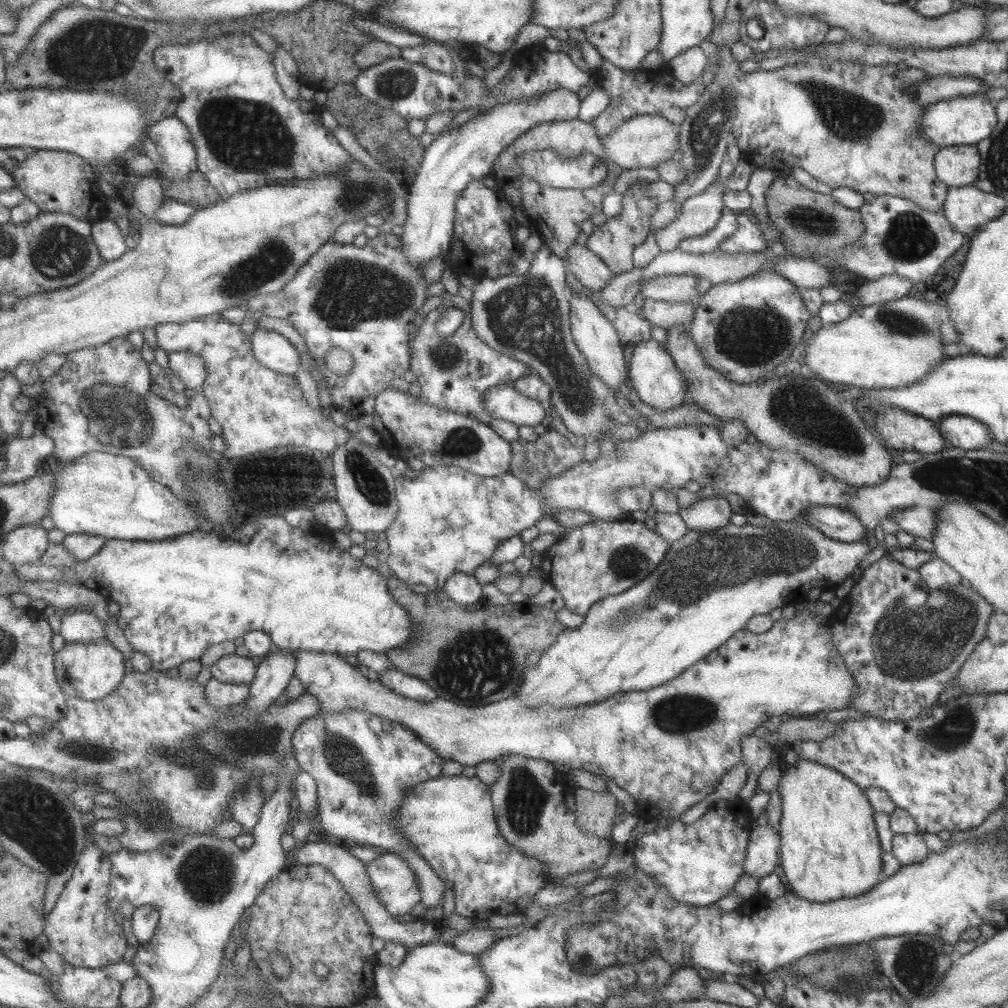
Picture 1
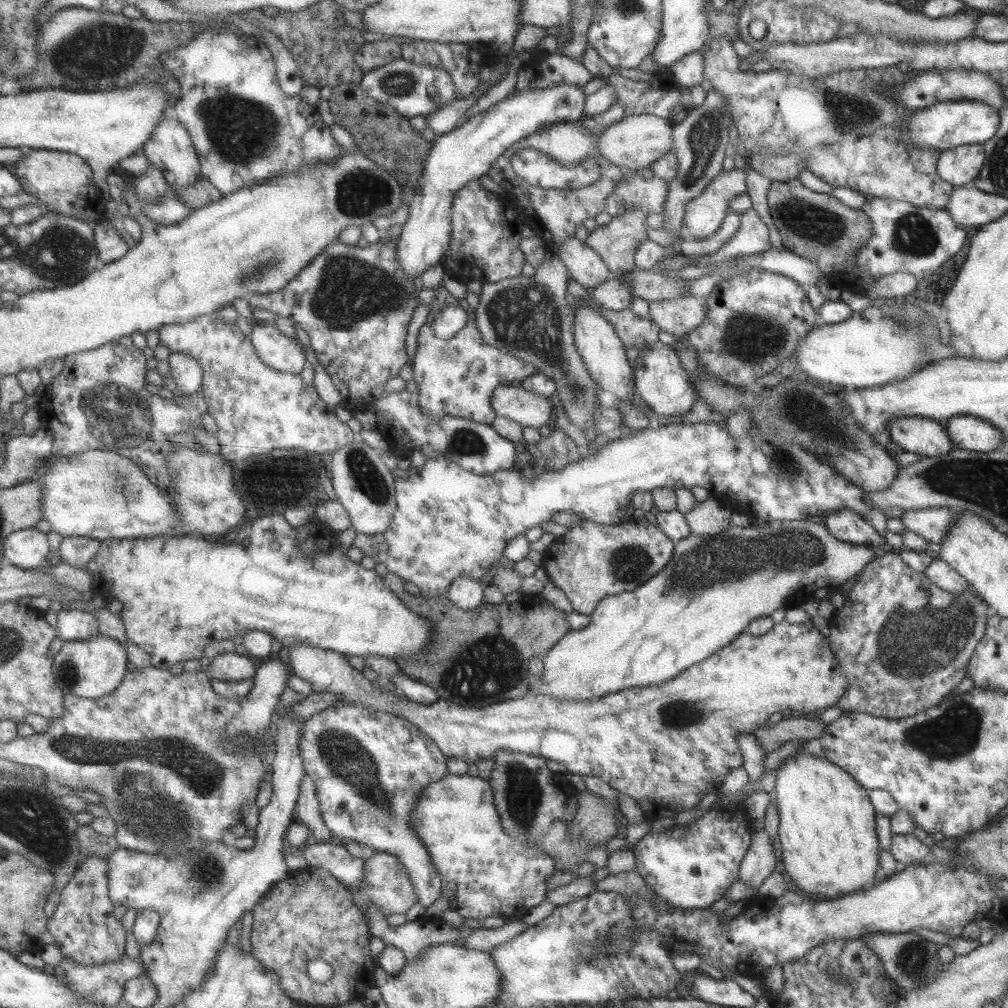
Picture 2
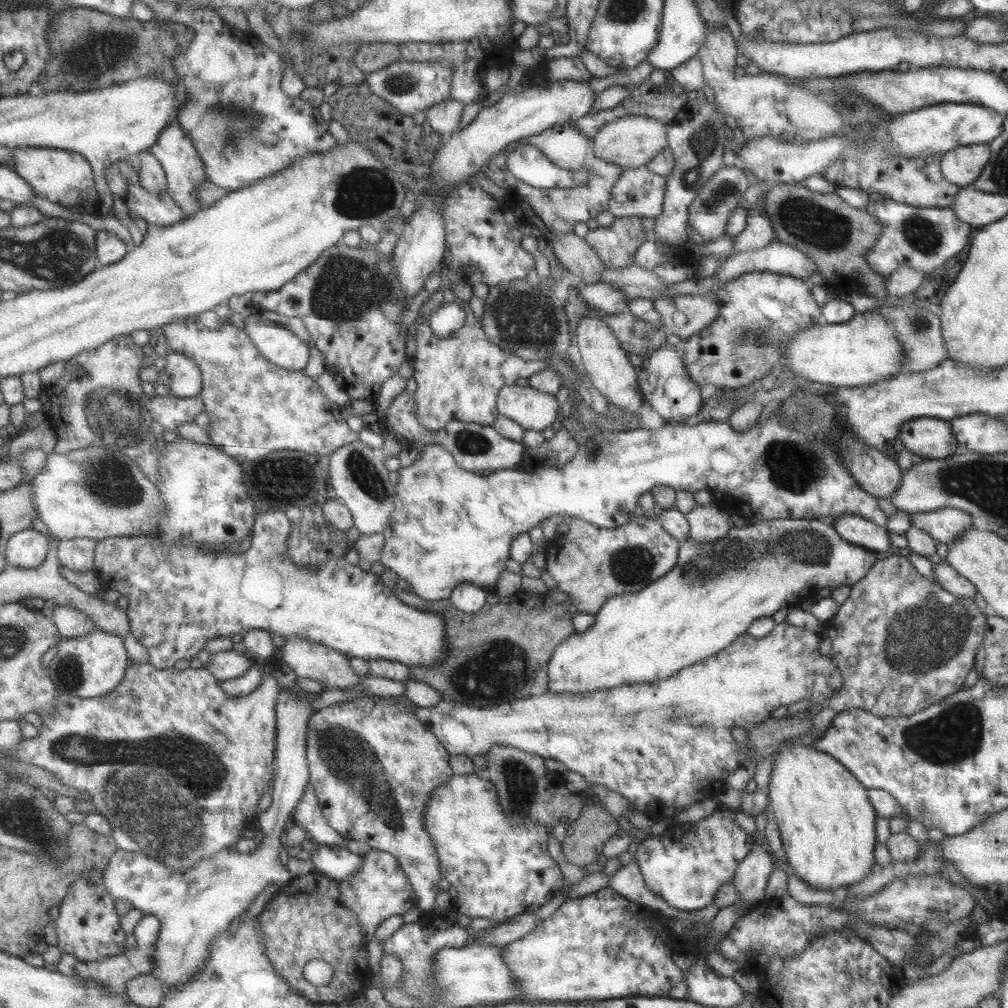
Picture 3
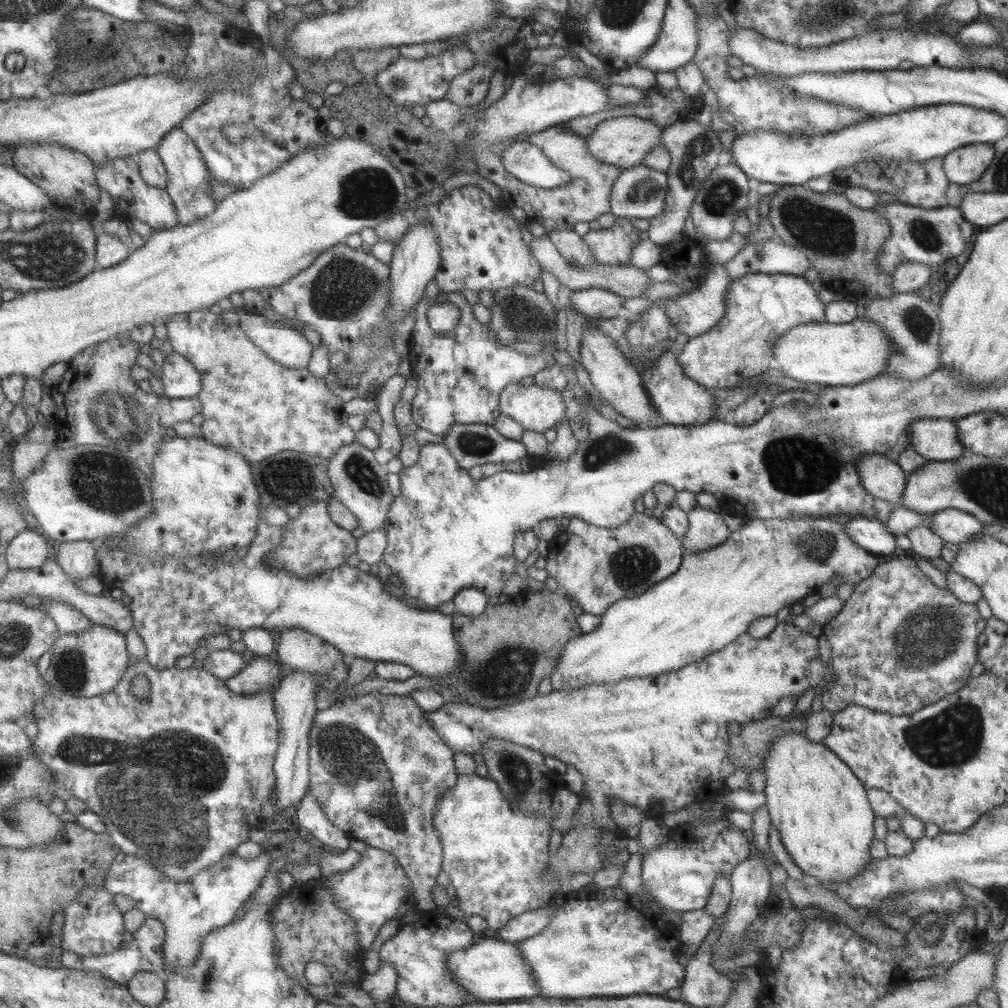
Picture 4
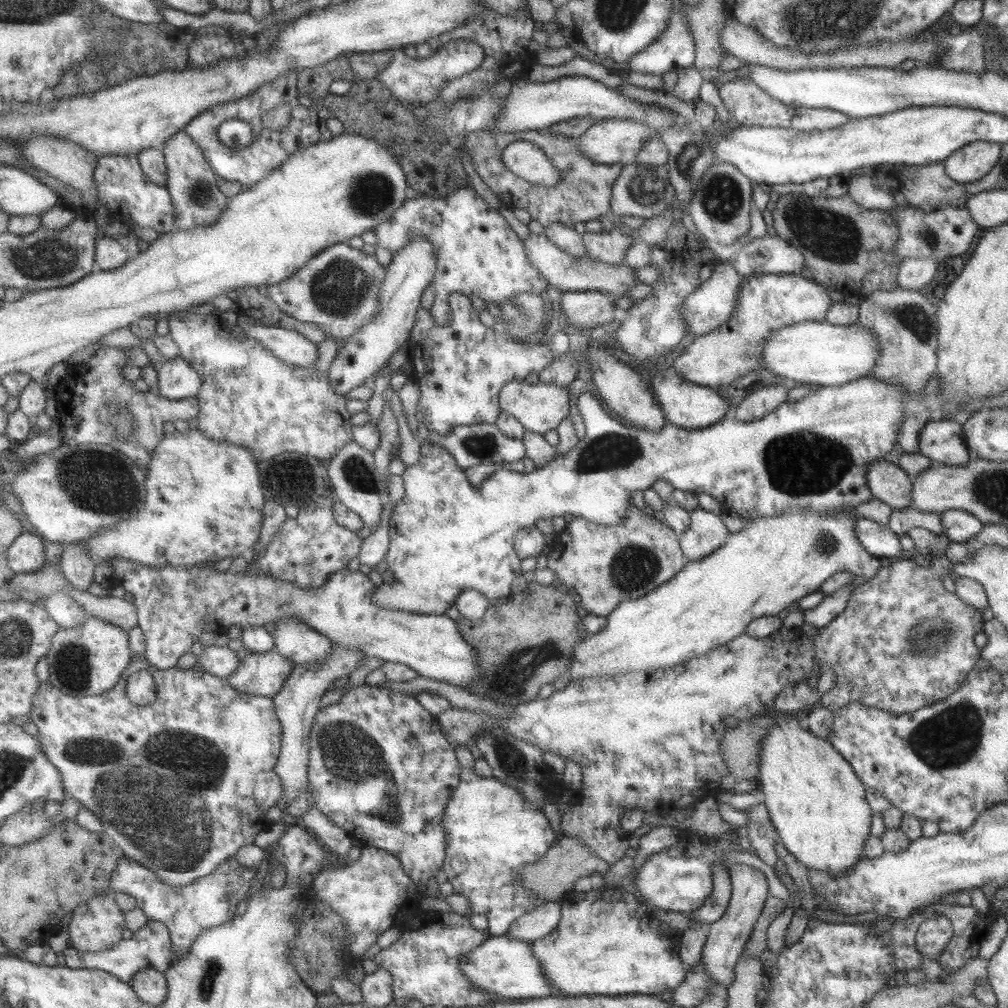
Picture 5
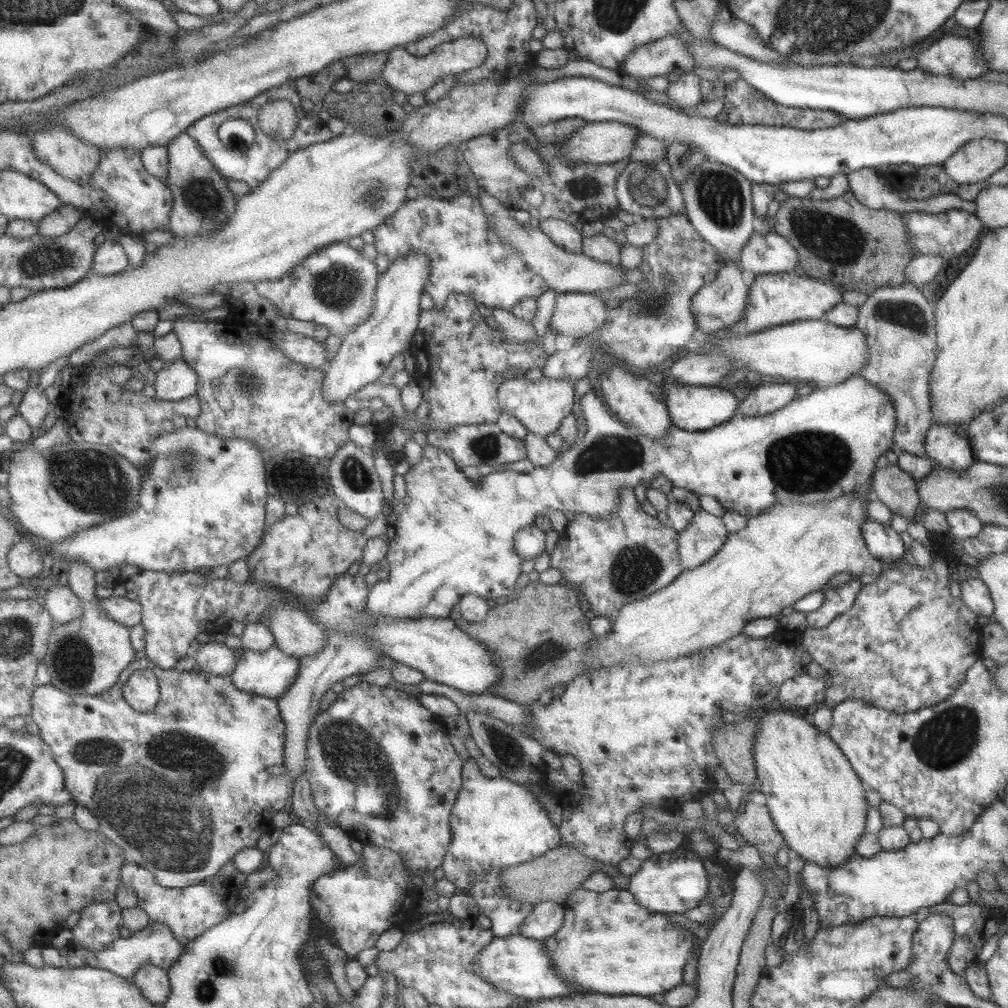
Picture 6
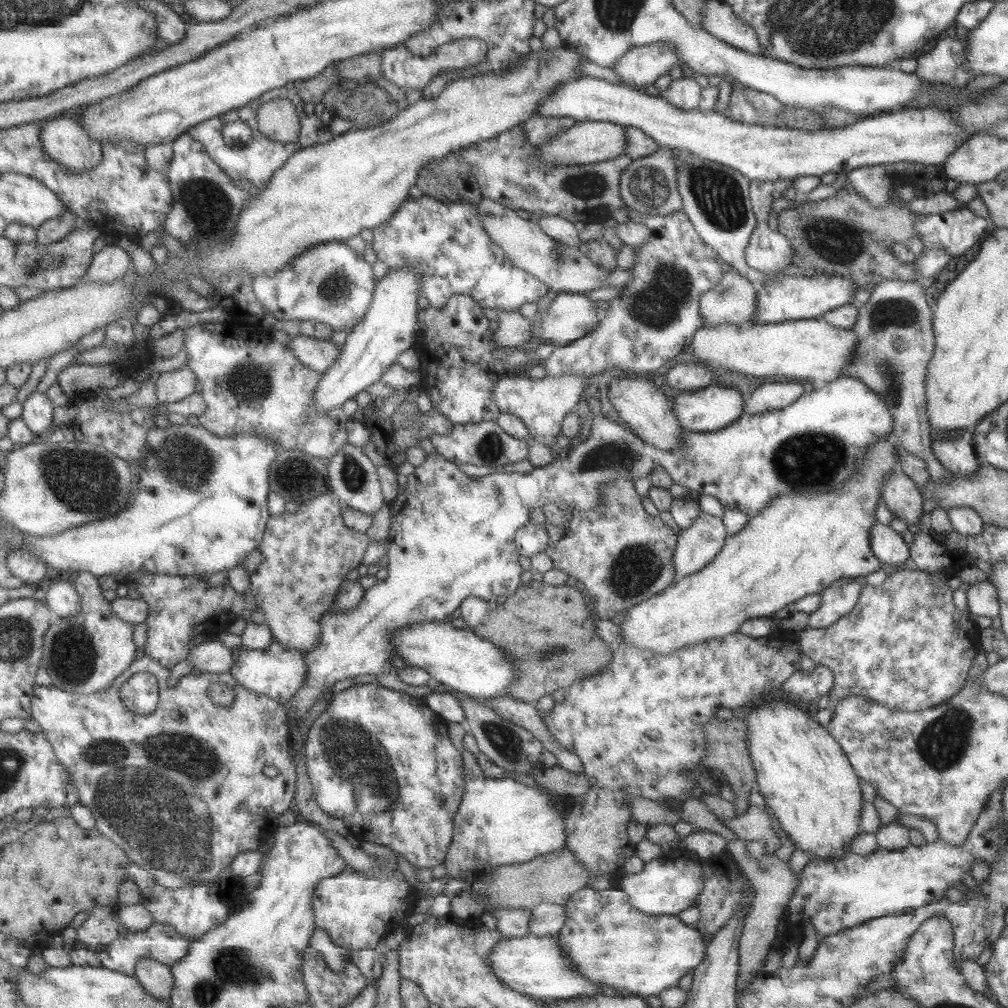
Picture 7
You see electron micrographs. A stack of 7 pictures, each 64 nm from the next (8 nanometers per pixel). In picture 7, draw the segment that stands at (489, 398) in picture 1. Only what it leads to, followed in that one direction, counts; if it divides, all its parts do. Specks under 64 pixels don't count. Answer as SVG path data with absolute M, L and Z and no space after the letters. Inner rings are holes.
M515 375L501 379L493 389L493 394L502 412L509 412L521 418L533 437L554 448L551 444L562 432L567 415L576 410L579 397L585 388L585 380L587 377L577 375L564 375L563 377L547 375L540 380Z

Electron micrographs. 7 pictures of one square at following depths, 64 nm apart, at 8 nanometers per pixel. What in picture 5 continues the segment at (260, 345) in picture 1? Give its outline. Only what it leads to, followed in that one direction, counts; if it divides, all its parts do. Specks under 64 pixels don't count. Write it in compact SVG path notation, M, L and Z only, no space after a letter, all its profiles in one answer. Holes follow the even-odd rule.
M245 314L238 316L238 325L287 364L310 367L318 361L318 345L296 330L267 326Z

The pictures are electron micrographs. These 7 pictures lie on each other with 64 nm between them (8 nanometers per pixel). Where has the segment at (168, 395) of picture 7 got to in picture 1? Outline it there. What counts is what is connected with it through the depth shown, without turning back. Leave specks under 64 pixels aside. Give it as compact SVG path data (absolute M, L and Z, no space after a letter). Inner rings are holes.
M175 351L169 355L169 367L186 388L202 391L208 376L206 360L193 351Z

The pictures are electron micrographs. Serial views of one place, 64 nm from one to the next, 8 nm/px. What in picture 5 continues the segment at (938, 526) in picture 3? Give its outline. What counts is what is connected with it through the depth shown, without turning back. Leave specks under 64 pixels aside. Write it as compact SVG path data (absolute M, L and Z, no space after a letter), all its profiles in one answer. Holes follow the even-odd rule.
M949 509L939 513L941 530L950 542L965 544L977 534L983 524L964 510Z

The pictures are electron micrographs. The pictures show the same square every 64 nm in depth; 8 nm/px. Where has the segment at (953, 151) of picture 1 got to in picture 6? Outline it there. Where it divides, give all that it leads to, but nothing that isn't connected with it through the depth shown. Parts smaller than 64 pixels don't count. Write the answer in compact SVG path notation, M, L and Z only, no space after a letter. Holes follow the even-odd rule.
M978 138L960 146L945 162L946 175L959 185L973 184L1001 169L1007 156L1007 144L990 138Z

